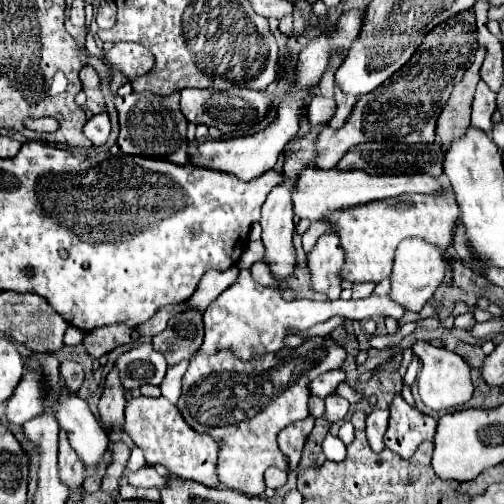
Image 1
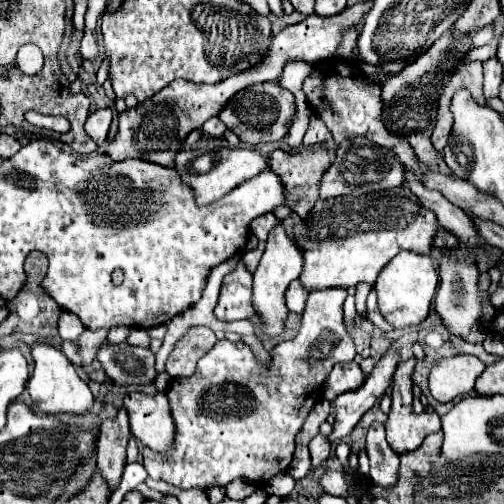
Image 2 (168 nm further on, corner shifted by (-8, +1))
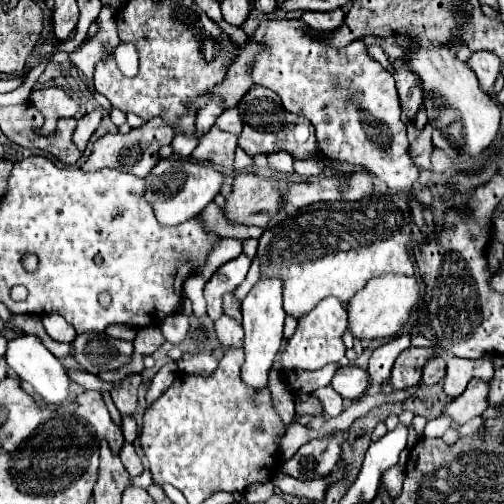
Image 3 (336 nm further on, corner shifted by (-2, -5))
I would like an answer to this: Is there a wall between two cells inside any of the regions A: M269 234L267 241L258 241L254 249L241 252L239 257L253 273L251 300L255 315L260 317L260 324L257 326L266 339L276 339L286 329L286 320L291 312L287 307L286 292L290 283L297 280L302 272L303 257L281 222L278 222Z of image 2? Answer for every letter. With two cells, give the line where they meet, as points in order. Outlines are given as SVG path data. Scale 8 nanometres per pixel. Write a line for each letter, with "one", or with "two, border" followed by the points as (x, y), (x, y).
A: two, border (265, 242), (259, 258), (253, 274)

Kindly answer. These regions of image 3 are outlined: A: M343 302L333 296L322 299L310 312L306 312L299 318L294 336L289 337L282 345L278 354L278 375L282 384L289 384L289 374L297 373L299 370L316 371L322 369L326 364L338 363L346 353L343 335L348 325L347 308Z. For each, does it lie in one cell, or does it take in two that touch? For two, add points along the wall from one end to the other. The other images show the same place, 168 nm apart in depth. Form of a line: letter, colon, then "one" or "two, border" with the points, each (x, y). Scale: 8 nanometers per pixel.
A: one

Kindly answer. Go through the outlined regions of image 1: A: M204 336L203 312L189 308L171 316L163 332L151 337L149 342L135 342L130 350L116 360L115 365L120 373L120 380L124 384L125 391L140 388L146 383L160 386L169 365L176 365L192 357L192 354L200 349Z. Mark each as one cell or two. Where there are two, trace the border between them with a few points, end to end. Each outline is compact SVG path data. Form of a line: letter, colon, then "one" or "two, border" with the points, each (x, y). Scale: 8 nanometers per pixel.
A: two, border (151, 340), (153, 347), (168, 365)

